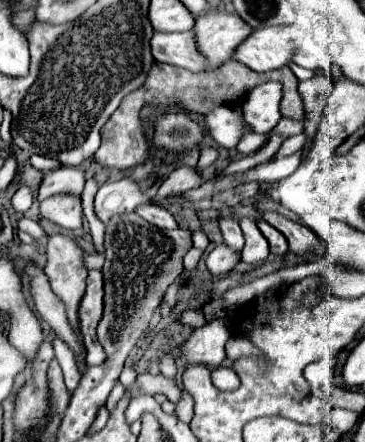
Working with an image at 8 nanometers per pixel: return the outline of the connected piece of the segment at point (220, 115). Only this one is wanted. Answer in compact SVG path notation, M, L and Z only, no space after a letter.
M222 105L212 109L212 113L206 113L204 123L214 141L224 149L234 149L242 139L242 135L252 131L240 111Z

